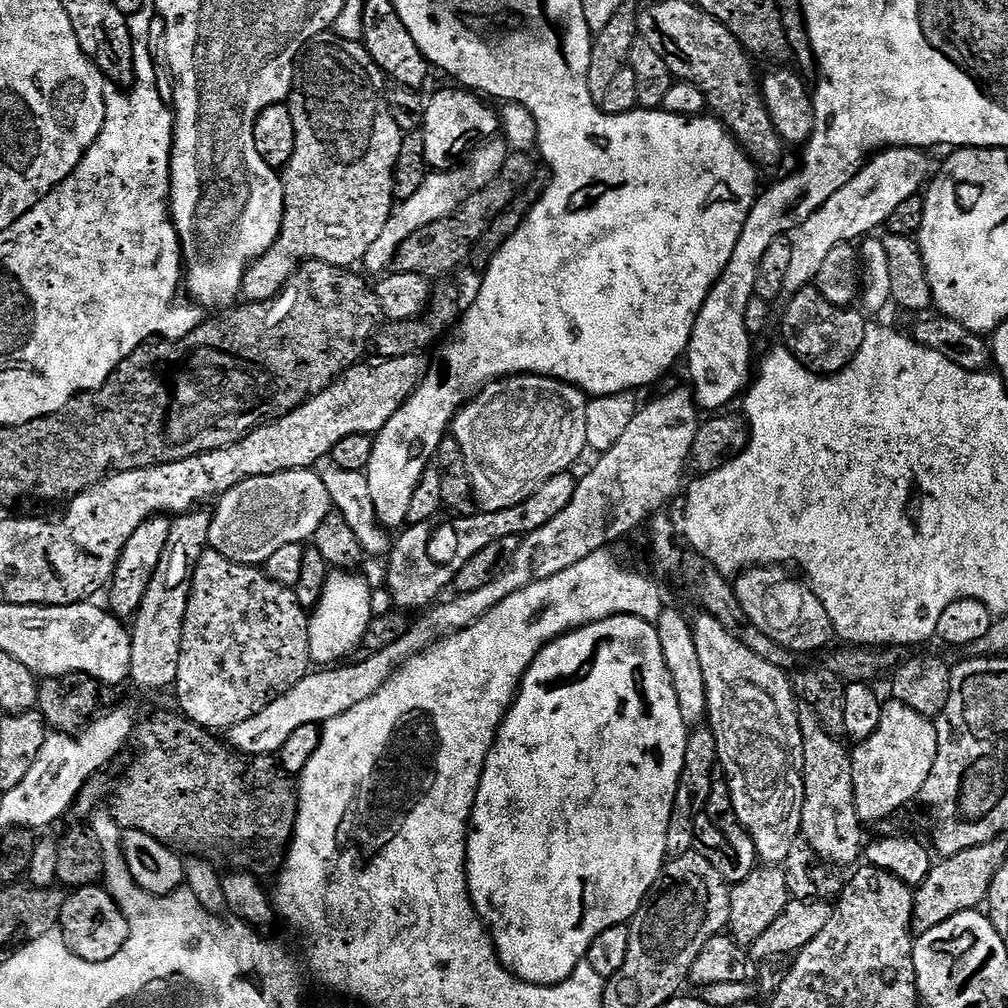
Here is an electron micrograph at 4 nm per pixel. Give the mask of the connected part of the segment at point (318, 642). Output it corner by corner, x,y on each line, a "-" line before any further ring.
329,571
328,581
322,590
321,598
308,617
308,637
310,638
310,658
313,665
328,666
333,663
332,644
345,640
352,644
363,641
366,626
372,621
372,588
355,571

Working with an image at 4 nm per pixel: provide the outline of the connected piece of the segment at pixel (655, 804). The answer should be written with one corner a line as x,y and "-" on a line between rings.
611,616
584,628
565,632
557,640
545,644
544,649
536,655
511,708
504,715
484,763
472,807
466,865
472,905
492,937
500,963
519,980
526,984
562,984
587,957
590,942
594,942
602,930
631,921
669,859
666,830
670,826
674,794
678,790
678,778
686,758
689,731
689,725
682,722
682,710
678,710
670,670
666,670
666,658
662,658
662,642
658,642
658,630
651,620
637,616

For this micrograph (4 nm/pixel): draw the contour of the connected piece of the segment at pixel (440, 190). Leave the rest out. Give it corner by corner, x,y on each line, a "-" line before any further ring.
489,138
477,143
467,153
463,162
447,170
429,171
418,186
418,190
414,190
414,194
410,194
408,200
399,201
392,217
386,222
386,227
382,229
382,234
378,234
378,238
374,241
374,246
366,250
362,261
363,267
368,267
370,271
376,272
375,274
387,273
393,267
402,242
406,242
410,234
454,215
471,196
478,194
483,188
489,188
504,168
509,154
510,149
503,139

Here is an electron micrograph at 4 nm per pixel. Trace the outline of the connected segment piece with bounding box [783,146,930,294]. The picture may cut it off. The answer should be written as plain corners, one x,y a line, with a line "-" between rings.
888,146
868,158
873,160
865,159
850,182
846,182
842,190
834,193
818,211
810,214
810,218
806,218
806,222
802,222
791,233
790,266
786,266
783,291
791,294
809,287
815,281
818,270
822,270
826,254
830,254
834,246
859,241
875,233
872,232
875,228
883,229
890,214
925,187
930,171
924,156
925,153
918,148

